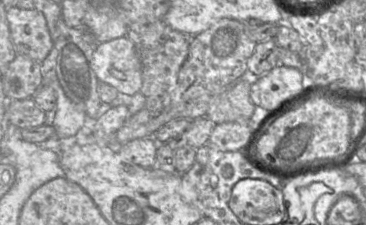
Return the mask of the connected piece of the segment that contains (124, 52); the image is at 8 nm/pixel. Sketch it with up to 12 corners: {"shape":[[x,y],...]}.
{"shape":[[99,43],[92,68],[99,81],[133,96],[142,86],[134,43]]}

